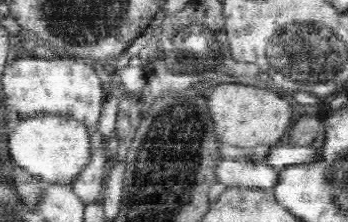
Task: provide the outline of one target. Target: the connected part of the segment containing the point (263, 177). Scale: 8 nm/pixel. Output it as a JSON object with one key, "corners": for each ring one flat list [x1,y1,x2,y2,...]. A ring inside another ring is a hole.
{"corners":[[225,159,217,167,219,182,227,187,243,187,249,189,274,189,279,183,281,171,266,162,233,161]]}

